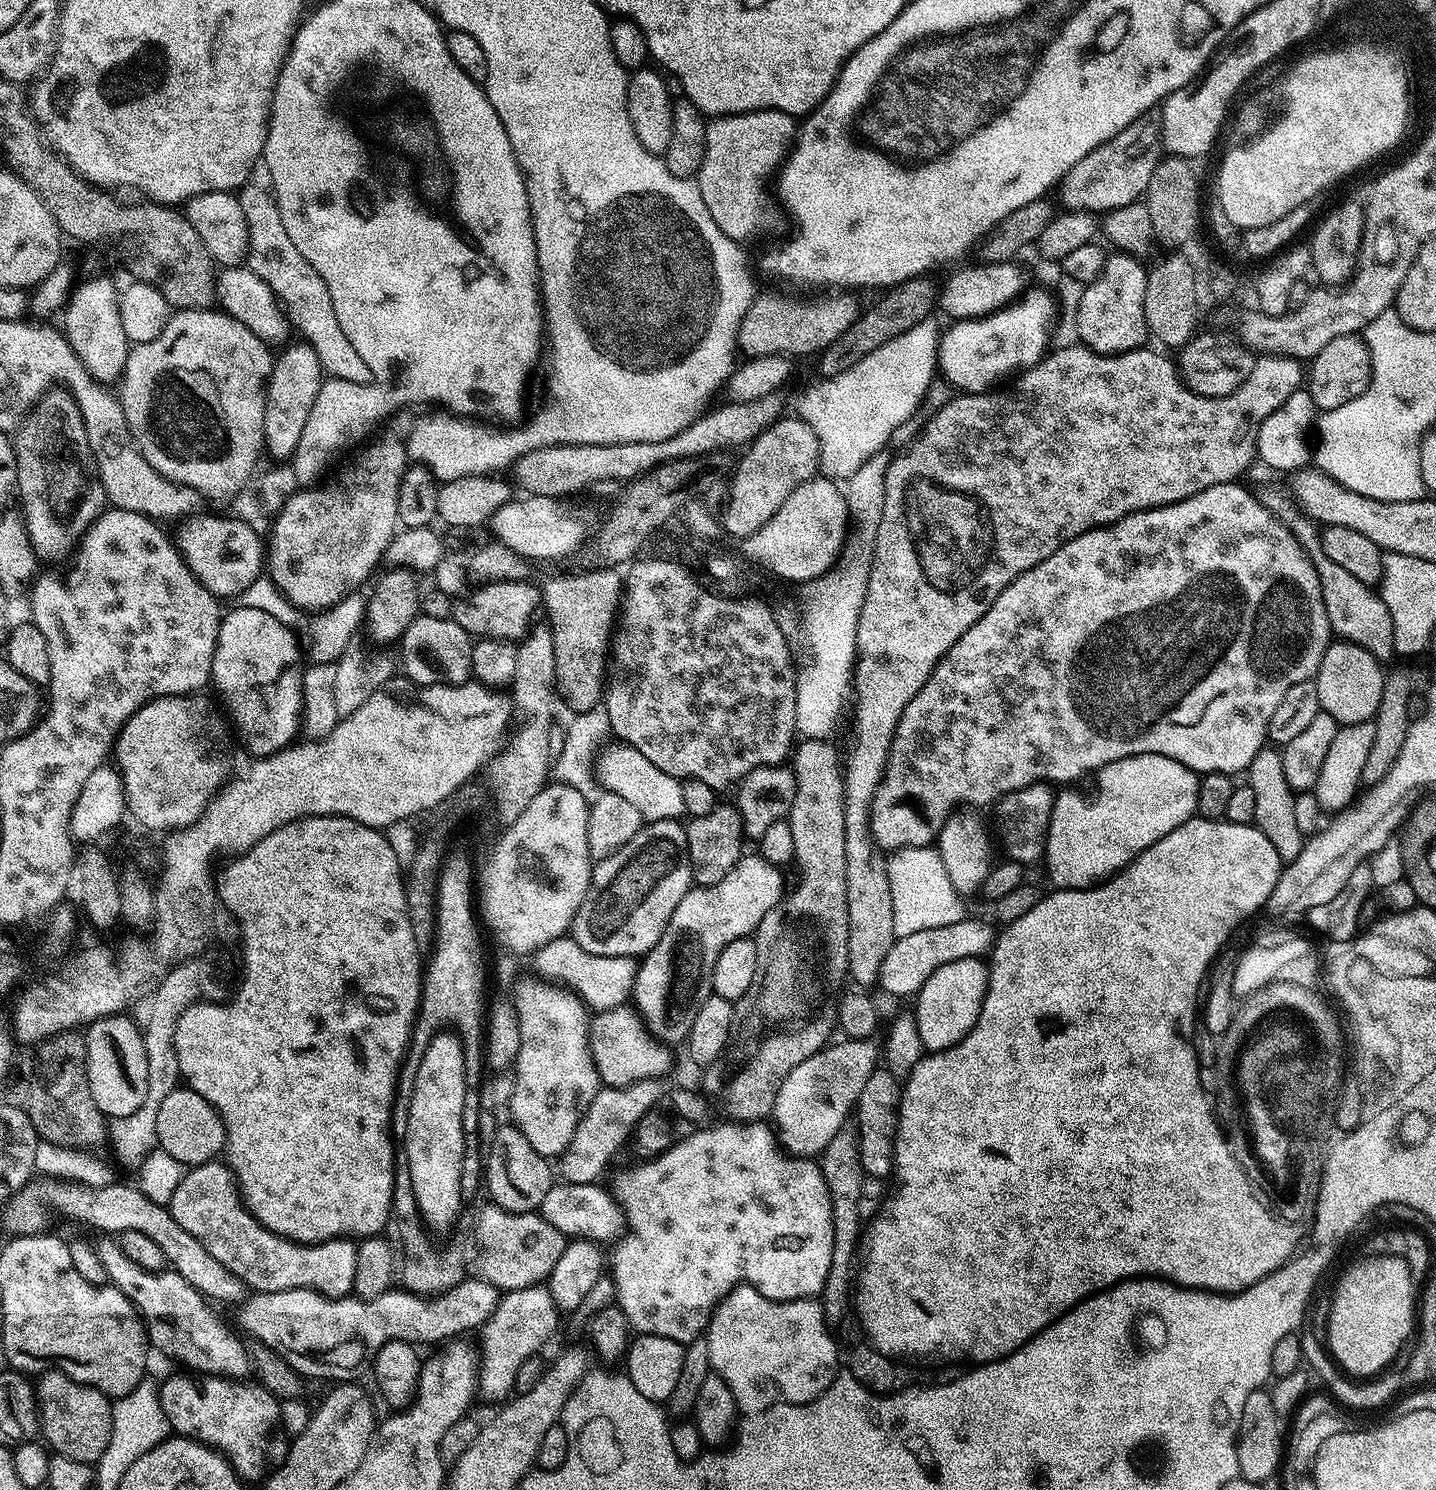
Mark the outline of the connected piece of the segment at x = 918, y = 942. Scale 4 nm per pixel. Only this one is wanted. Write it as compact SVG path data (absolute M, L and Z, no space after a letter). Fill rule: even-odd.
M965 918L950 926L920 930L918 934L899 937L896 943L890 946L890 954L886 954L882 962L878 977L879 987L884 987L892 996L915 997L926 978L930 978L934 970L946 966L946 962L958 962L971 956L983 957L994 943L993 925L989 924Z

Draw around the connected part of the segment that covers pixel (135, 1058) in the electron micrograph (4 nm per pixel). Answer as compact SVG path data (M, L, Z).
M128 1014L104 1016L87 1025L86 1039L90 1094L94 1094L98 1110L102 1110L108 1118L134 1114L134 1110L142 1106L148 1089L148 1059L144 1033L139 1023L135 1019L131 1020Z

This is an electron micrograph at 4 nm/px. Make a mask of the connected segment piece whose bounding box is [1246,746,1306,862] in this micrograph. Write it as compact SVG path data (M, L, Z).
M1265 746L1250 762L1246 769L1246 787L1254 790L1254 827L1262 830L1274 850L1278 850L1281 861L1287 862L1298 858L1306 843L1306 834L1298 830L1294 815L1296 796L1290 782L1286 782L1286 773L1282 770L1282 758L1275 747Z

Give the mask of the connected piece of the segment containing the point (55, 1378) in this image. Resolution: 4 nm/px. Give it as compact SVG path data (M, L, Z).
M49 1370L35 1381L34 1395L38 1409L38 1428L43 1443L57 1456L65 1456L74 1462L95 1465L110 1442L112 1429L112 1404L89 1384L79 1384L64 1372Z

